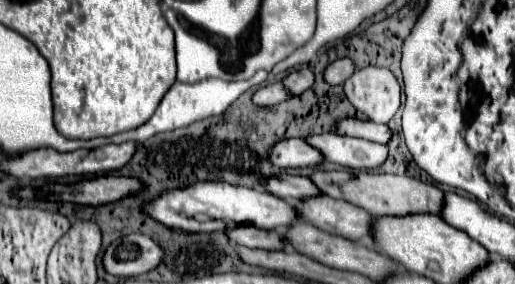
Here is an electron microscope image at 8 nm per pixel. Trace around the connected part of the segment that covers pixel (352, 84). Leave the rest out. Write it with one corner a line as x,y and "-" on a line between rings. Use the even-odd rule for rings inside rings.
356,69
342,87
352,105
370,121
388,123
400,107
400,85
388,69

